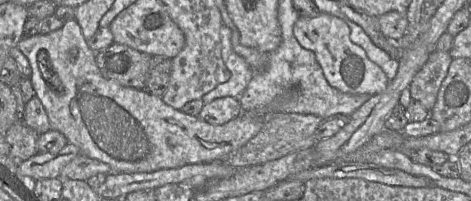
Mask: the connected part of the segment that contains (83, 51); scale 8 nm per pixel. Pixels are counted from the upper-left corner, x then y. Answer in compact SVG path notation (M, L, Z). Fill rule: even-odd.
M74 19L66 21L60 29L52 31L47 34L38 33L31 37L23 37L17 47L28 58L32 75L30 77L32 86L36 92L36 96L42 102L50 122L50 129L61 132L68 140L69 143L76 145L81 154L84 154L90 158L97 159L108 164L115 173L146 173L153 172L160 169L178 168L184 165L197 164L197 163L210 163L213 161L221 161L225 159L229 154L238 150L244 146L251 138L253 138L263 127L264 115L268 113L285 113L285 112L268 112L268 111L243 111L237 118L234 118L223 125L213 125L201 120L197 116L192 116L177 110L167 105L161 97L155 96L147 92L146 90L138 90L130 87L123 86L118 82L106 79L102 76L99 68L96 64L95 52L88 47L88 43L82 34L79 23ZM44 58L50 62L53 70L58 74L62 81L62 92L52 90L46 81L41 77L40 68L44 67Z

